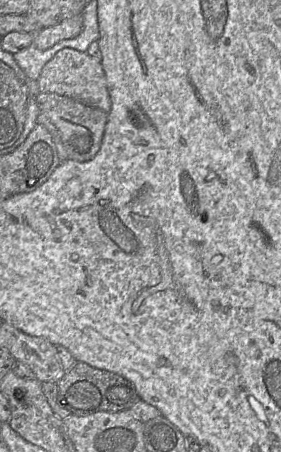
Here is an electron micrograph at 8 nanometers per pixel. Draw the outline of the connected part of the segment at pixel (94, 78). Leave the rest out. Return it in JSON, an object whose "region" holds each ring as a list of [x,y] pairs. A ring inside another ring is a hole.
{"region":[[[64,48],[43,67],[37,79],[41,93],[56,93],[81,101],[82,103],[99,108],[109,114],[111,98],[107,88],[105,73],[101,61],[72,48]]]}

